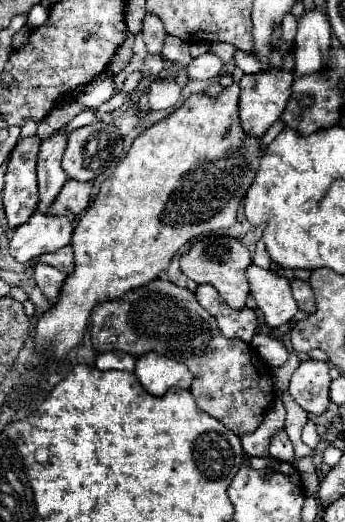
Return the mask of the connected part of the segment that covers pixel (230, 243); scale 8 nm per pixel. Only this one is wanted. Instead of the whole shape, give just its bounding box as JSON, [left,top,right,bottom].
[181,236,251,308]

